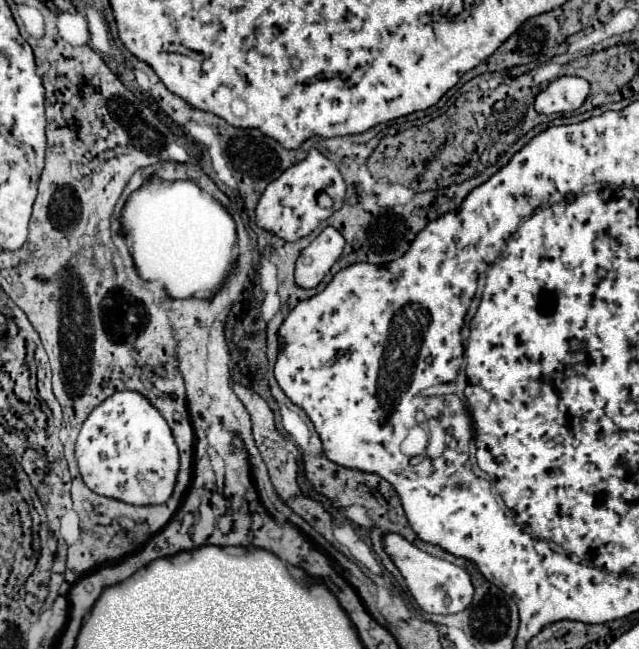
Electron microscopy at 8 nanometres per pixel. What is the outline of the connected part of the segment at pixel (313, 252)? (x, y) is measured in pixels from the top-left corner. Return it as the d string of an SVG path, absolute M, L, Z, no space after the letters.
M325 227L311 241L311 245L301 251L295 263L295 283L303 289L317 287L331 269L331 265L339 259L343 245L343 235L333 227Z

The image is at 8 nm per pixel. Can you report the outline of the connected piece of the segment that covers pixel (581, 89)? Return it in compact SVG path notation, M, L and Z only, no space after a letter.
M561 77L555 79L545 91L535 99L535 111L543 115L565 113L579 109L589 93L589 83L581 77Z

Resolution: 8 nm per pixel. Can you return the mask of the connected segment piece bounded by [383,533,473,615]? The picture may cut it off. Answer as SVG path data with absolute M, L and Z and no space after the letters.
M385 533L383 543L385 543L387 555L391 557L391 561L397 565L397 569L405 577L405 583L407 583L413 599L417 601L417 605L423 611L447 615L447 613L459 613L471 603L473 585L471 585L471 579L465 569L417 549L413 543L409 543L407 539L403 539L397 533Z

